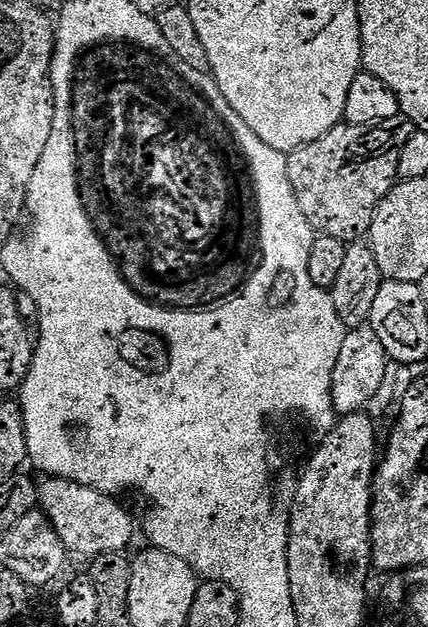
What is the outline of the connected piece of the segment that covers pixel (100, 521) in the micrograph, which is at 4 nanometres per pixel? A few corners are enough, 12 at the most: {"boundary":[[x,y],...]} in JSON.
{"boundary":[[50,477],[41,510],[71,556],[110,557],[134,535],[115,496]]}

